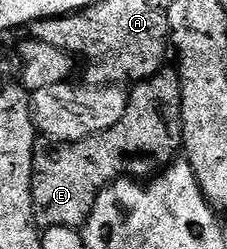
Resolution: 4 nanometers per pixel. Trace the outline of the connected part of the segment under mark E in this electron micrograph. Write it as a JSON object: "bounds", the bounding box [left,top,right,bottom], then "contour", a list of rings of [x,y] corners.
{"bounds":[33,67,183,230],"contour":[[[166,67],[160,69],[155,76],[148,77],[145,81],[136,82],[128,90],[128,95],[129,102],[127,103],[127,111],[123,111],[123,119],[119,119],[119,123],[115,123],[115,127],[111,127],[99,135],[91,135],[82,141],[67,141],[64,143],[50,143],[45,139],[38,140],[35,147],[35,155],[33,156],[33,206],[35,207],[35,219],[42,230],[47,230],[51,227],[71,227],[72,229],[80,230],[84,226],[86,219],[93,214],[95,199],[111,182],[122,179],[149,179],[178,160],[179,154],[182,152],[183,107],[181,106],[181,80],[179,79],[176,68]]]}

